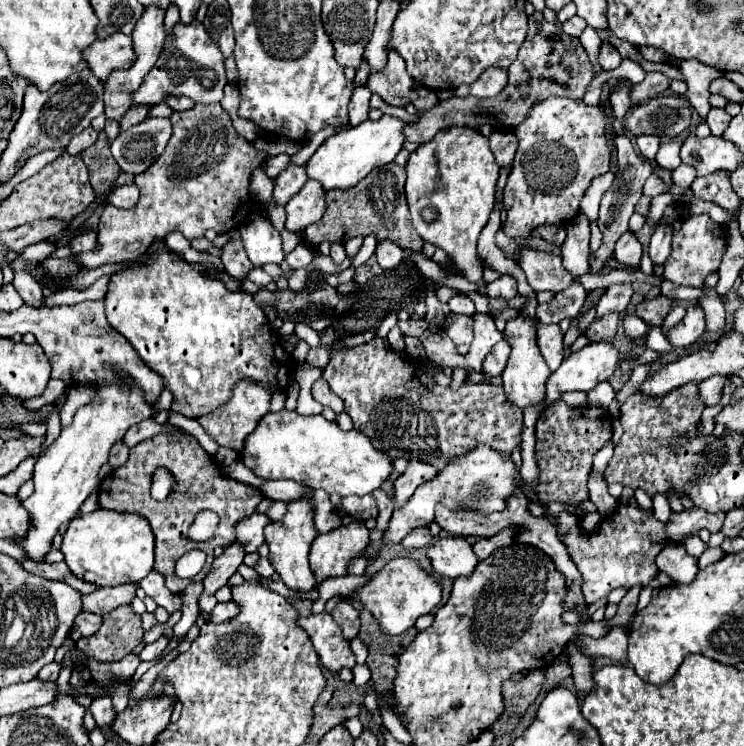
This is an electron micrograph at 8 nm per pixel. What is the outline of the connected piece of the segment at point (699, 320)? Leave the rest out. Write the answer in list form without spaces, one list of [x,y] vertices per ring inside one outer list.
[[[690,306],[686,310],[686,316],[682,318],[682,322],[672,328],[666,338],[676,346],[676,348],[682,348],[682,346],[688,346],[692,342],[696,342],[702,332],[706,330],[706,322],[704,322],[704,310],[700,310],[700,306]]]

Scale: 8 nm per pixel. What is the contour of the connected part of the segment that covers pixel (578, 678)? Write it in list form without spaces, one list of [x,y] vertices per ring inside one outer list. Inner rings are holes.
[[[568,644],[566,650],[570,652],[570,666],[572,666],[574,684],[578,688],[580,698],[584,698],[592,690],[592,658],[578,652],[572,644]]]

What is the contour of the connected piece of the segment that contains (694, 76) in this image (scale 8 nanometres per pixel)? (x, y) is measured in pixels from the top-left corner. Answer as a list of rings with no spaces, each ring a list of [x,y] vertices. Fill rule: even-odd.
[[[682,60],[678,64],[686,84],[688,84],[688,90],[686,90],[686,100],[690,102],[690,106],[704,118],[710,110],[710,104],[708,104],[708,98],[710,98],[710,82],[714,78],[720,78],[722,76],[722,70],[714,68],[714,66],[708,66],[700,60]]]

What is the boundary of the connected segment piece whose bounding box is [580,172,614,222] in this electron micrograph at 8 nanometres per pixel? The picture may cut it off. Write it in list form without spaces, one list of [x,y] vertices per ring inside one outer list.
[[[606,172],[602,176],[596,176],[590,182],[590,186],[588,186],[588,190],[586,190],[586,194],[584,194],[582,202],[580,202],[580,212],[586,214],[590,222],[596,222],[598,220],[598,210],[600,210],[598,206],[600,206],[602,198],[604,198],[608,186],[612,184],[612,178],[614,178],[614,174],[612,172]]]

